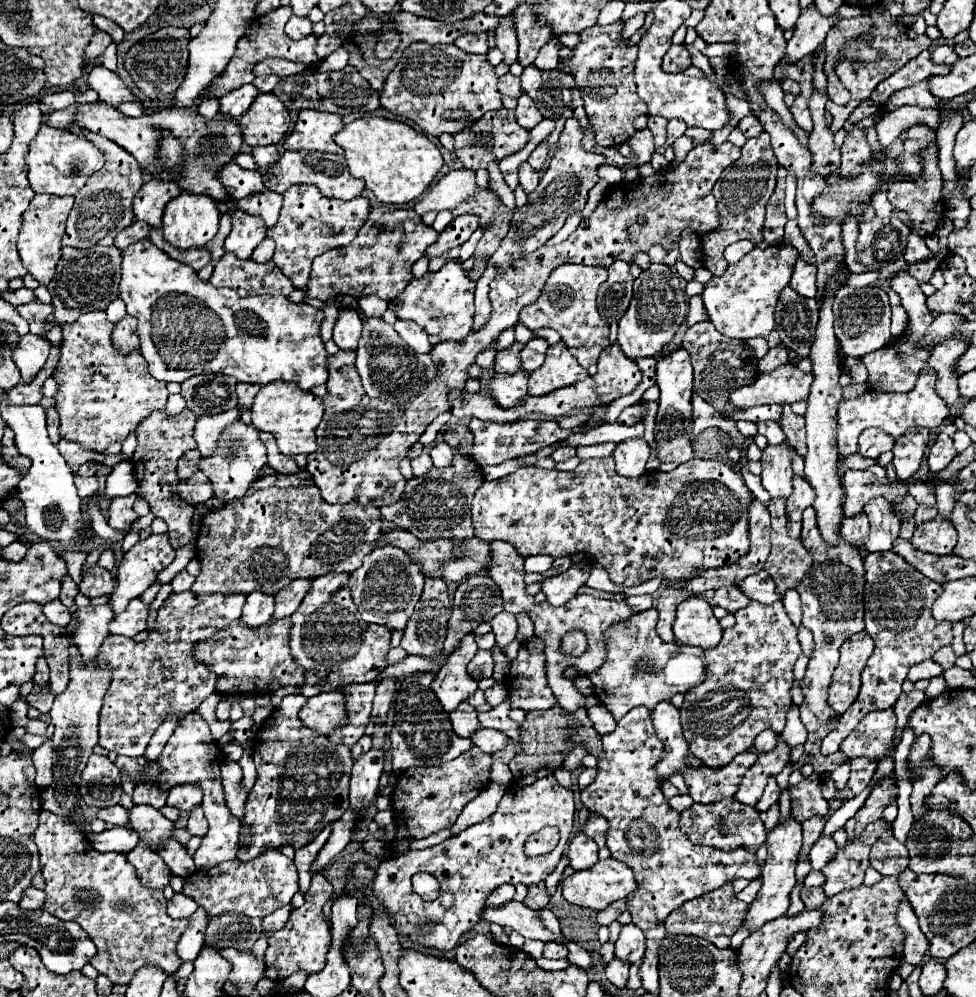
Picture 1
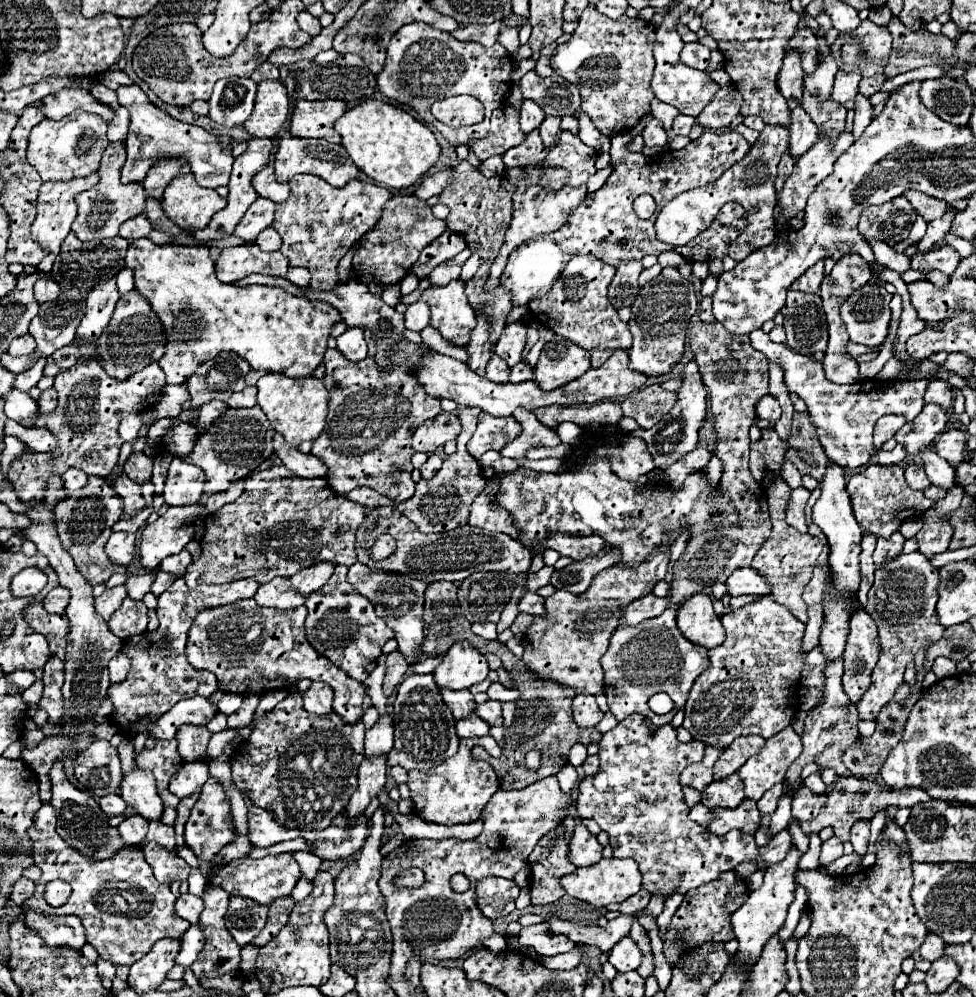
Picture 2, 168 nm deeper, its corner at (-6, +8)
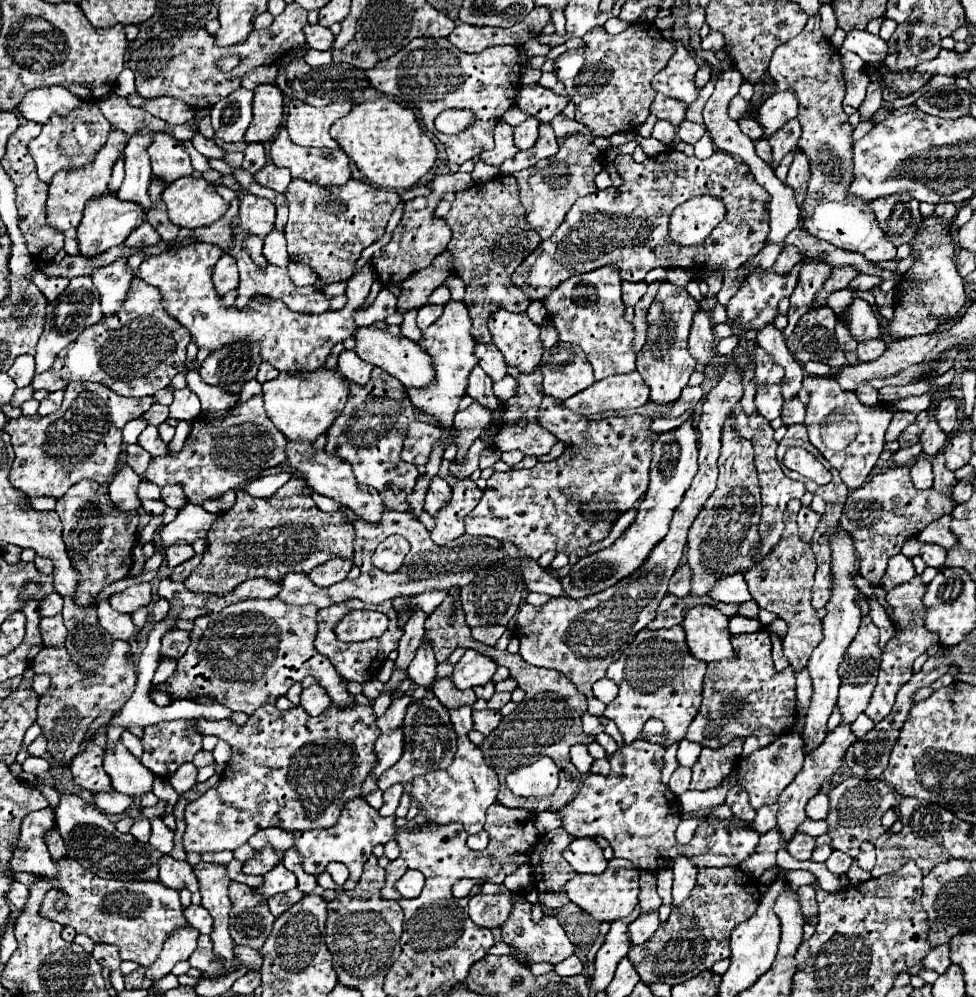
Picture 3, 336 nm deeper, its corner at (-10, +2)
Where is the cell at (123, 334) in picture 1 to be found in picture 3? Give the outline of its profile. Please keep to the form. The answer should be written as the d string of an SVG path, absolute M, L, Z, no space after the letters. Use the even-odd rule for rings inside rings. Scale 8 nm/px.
M135 277L123 309L115 317L103 317L99 323L83 329L77 341L59 353L51 369L33 377L33 387L57 391L65 389L71 381L97 381L123 397L153 395L179 373L189 341L191 335L187 329L161 307L159 289Z

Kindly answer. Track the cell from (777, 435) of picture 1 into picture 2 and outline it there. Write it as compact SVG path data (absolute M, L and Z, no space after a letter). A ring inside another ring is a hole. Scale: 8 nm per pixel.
M765 395L763 399L759 399L759 403L755 403L755 411L759 419L767 419L769 423L775 423L781 417L779 401L773 395Z

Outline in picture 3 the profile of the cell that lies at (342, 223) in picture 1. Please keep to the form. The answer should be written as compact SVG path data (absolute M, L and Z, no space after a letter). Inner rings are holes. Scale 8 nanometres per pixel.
M293 179L287 189L289 221L285 225L287 251L291 261L309 265L323 285L349 279L361 251L385 233L385 225L401 203L399 193L381 191L369 183L349 179L343 187L317 187Z

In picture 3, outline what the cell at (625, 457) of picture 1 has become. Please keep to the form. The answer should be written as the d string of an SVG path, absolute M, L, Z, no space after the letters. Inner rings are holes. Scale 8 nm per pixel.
M543 395L539 425L565 443L563 455L548 463L538 462L531 469L493 473L479 505L465 517L465 533L511 541L535 561L547 551L575 553L581 559L589 545L609 535L611 527L607 521L587 525L579 505L587 503L593 513L603 513L603 517L619 517L647 491L651 443L655 441L649 431L651 419L643 415L587 419Z

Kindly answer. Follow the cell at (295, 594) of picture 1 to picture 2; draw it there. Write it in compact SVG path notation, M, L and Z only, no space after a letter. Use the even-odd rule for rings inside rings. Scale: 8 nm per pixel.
M315 563L307 569L297 571L291 577L291 583L301 595L315 593L329 581L329 577L333 575L333 569L335 569L335 563Z

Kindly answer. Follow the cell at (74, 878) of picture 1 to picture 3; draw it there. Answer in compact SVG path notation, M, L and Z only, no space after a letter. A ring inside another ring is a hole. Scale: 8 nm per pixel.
M51 807L29 813L23 819L19 847L15 849L15 855L11 859L13 874L27 871L47 877L51 881L57 881L57 885L47 891L39 915L45 919L57 921L61 925L69 925L77 933L91 937L95 943L115 945L123 961L135 961L141 967L149 967L161 953L165 939L173 935L173 931L187 925L187 919L183 917L183 907L179 901L179 891L149 879L147 881L101 879L91 871L85 871L85 869L81 871L79 863L69 857L53 861L45 843L45 835L47 831L53 829L53 825L55 825L55 813ZM59 889L63 889L71 897L65 911L55 909L55 899Z

